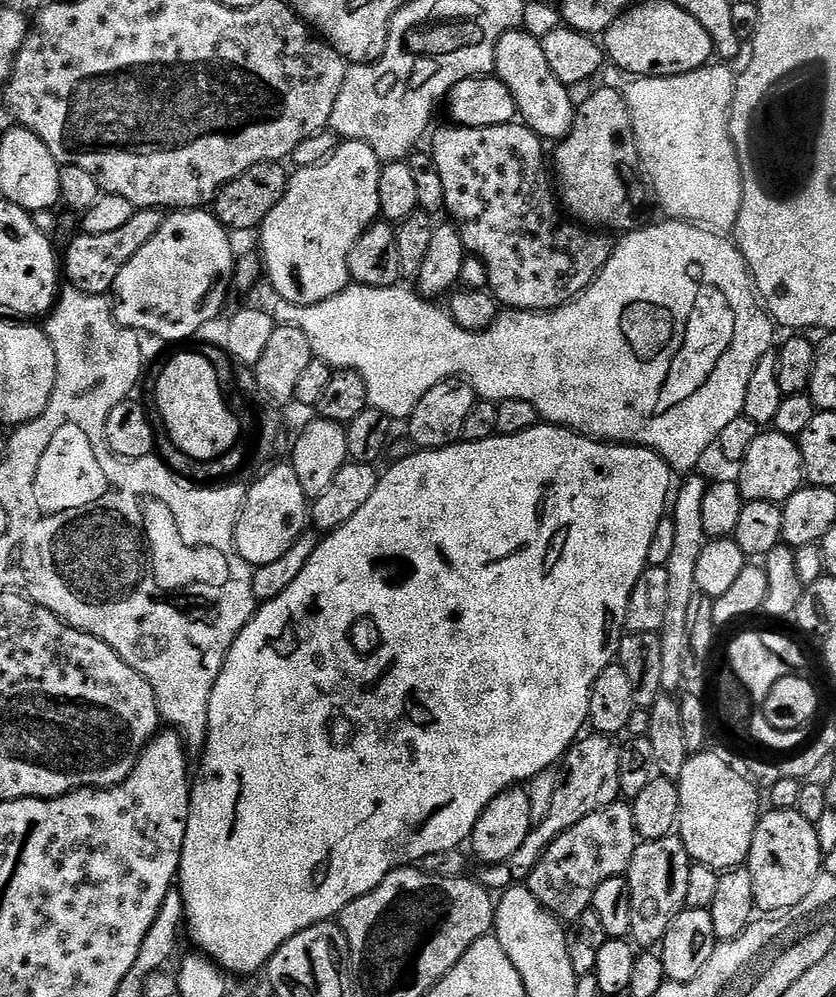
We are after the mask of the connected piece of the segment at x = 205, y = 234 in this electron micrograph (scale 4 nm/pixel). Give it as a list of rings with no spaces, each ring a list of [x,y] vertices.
[[[176,210],[167,215],[158,234],[154,234],[154,238],[122,266],[122,274],[118,274],[114,289],[117,322],[124,328],[134,328],[141,334],[149,332],[164,340],[188,340],[195,332],[202,331],[211,320],[219,318],[220,311],[228,304],[228,295],[234,292],[238,255],[232,249],[231,238],[229,229],[211,211]]]

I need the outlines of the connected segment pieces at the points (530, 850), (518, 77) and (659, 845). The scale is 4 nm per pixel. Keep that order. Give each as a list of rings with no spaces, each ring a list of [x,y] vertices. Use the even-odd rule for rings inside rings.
[[[599,734],[581,735],[568,750],[568,755],[562,761],[562,768],[568,773],[560,780],[560,785],[552,792],[552,801],[548,804],[548,817],[537,823],[532,832],[518,846],[515,854],[510,854],[500,864],[494,864],[483,869],[482,883],[489,890],[503,890],[523,885],[528,875],[538,866],[542,854],[556,841],[556,837],[578,826],[582,818],[590,818],[603,808],[609,808],[621,799],[619,782],[619,762],[621,745],[613,737]],[[617,743],[617,744],[616,744]]]
[[[524,31],[508,32],[500,39],[496,47],[494,75],[510,90],[510,94],[514,94],[519,119],[531,132],[548,142],[565,140],[572,129],[577,109],[571,102],[569,85],[562,83],[554,70],[550,70],[550,62],[546,62],[546,53],[540,45],[540,36],[531,36]]]
[[[673,834],[666,838],[637,843],[626,879],[632,895],[630,936],[641,949],[655,949],[670,931],[672,923],[678,918],[680,912],[686,908],[693,865],[694,861],[689,856],[686,846],[680,841],[679,835]]]

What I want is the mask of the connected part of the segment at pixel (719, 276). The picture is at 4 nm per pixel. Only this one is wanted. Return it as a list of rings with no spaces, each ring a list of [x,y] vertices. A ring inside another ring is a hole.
[[[712,62],[712,63],[709,63],[709,64],[708,64],[708,65],[707,65],[707,66],[705,66],[705,67],[703,67],[703,68],[698,68],[698,69],[695,69],[695,70],[693,70],[693,72],[690,72],[690,73],[682,73],[682,74],[678,74],[678,75],[677,75],[677,76],[672,76],[672,77],[642,77],[642,76],[632,76],[632,75],[625,75],[625,73],[624,73],[624,72],[623,72],[623,70],[622,70],[622,69],[620,69],[620,68],[617,68],[617,67],[615,67],[615,66],[608,66],[608,67],[605,67],[605,68],[604,68],[604,69],[603,69],[603,72],[602,72],[602,80],[603,80],[603,83],[604,83],[604,84],[605,84],[605,85],[607,85],[607,87],[609,87],[609,88],[613,88],[613,89],[614,89],[614,90],[618,90],[618,91],[619,91],[619,92],[620,92],[620,93],[621,93],[621,94],[622,94],[622,98],[623,98],[623,99],[624,99],[624,101],[625,101],[625,102],[626,102],[626,106],[627,106],[627,107],[628,107],[628,109],[629,109],[629,110],[630,110],[630,118],[631,118],[631,119],[632,119],[632,121],[633,121],[633,122],[634,122],[634,134],[635,134],[635,135],[636,135],[636,149],[637,149],[637,150],[639,150],[639,152],[640,152],[640,158],[641,158],[641,161],[642,161],[642,168],[645,168],[645,170],[646,170],[646,171],[648,171],[648,176],[649,176],[649,178],[650,178],[650,179],[652,179],[652,188],[653,188],[653,190],[654,190],[654,191],[656,191],[656,196],[657,196],[657,198],[658,198],[658,199],[660,199],[660,204],[661,204],[661,206],[662,206],[662,207],[664,207],[664,212],[665,212],[665,214],[666,214],[666,215],[668,215],[668,216],[673,216],[673,218],[674,218],[674,219],[676,219],[676,220],[685,220],[685,222],[686,222],[686,223],[688,223],[688,224],[684,224],[684,225],[680,225],[680,224],[679,224],[679,222],[678,222],[678,221],[676,221],[676,220],[672,220],[672,221],[670,221],[670,222],[669,222],[669,224],[652,224],[652,225],[650,225],[650,226],[649,226],[649,228],[647,228],[647,226],[641,226],[641,227],[639,227],[639,228],[637,228],[637,229],[636,229],[636,231],[634,231],[634,232],[629,232],[629,233],[627,233],[627,235],[625,235],[625,236],[624,236],[624,237],[623,237],[623,239],[621,239],[621,240],[624,240],[624,241],[622,241],[622,242],[621,242],[621,244],[619,244],[619,243],[617,243],[617,244],[616,244],[616,245],[615,245],[615,247],[613,247],[613,250],[612,250],[612,257],[610,257],[610,258],[609,258],[609,260],[608,260],[608,261],[607,261],[607,262],[606,262],[606,266],[605,266],[605,267],[604,267],[604,269],[603,269],[603,270],[602,270],[602,271],[601,271],[601,272],[600,272],[600,273],[599,273],[599,274],[598,274],[598,275],[596,275],[596,281],[595,281],[595,282],[593,282],[593,284],[591,284],[591,286],[590,286],[590,287],[589,287],[589,288],[588,288],[588,289],[587,289],[587,290],[585,290],[585,292],[583,292],[583,294],[582,294],[582,295],[581,295],[581,296],[577,296],[577,297],[576,297],[576,299],[574,299],[574,300],[572,300],[572,301],[571,301],[571,302],[570,302],[570,303],[569,303],[569,304],[563,304],[563,306],[561,306],[561,307],[560,307],[560,308],[554,308],[554,309],[552,309],[552,311],[550,311],[550,312],[522,312],[522,311],[519,311],[519,310],[508,310],[508,311],[505,311],[505,312],[504,312],[504,313],[503,313],[503,314],[501,314],[501,315],[499,315],[499,316],[497,316],[497,317],[496,317],[496,321],[495,321],[495,323],[493,323],[493,324],[491,324],[491,325],[490,325],[490,326],[489,326],[489,327],[488,327],[488,329],[487,329],[487,330],[485,330],[485,331],[484,331],[484,332],[471,332],[471,331],[470,331],[470,330],[466,330],[466,329],[465,329],[465,328],[460,328],[460,327],[459,327],[459,326],[458,326],[458,322],[457,322],[457,321],[456,321],[456,319],[454,319],[454,318],[453,318],[453,316],[452,316],[452,315],[451,315],[451,314],[449,314],[449,313],[448,313],[448,312],[447,312],[447,311],[445,311],[445,309],[444,309],[444,312],[443,312],[443,310],[442,310],[442,309],[440,309],[440,308],[435,308],[435,306],[434,306],[434,305],[432,305],[432,304],[435,304],[435,303],[432,303],[432,302],[429,302],[429,301],[428,301],[428,300],[427,300],[427,299],[425,299],[425,297],[423,297],[423,296],[421,296],[421,295],[420,295],[420,293],[419,293],[419,291],[416,291],[416,290],[413,290],[413,289],[412,289],[412,292],[411,292],[411,290],[410,290],[410,289],[408,289],[408,288],[404,288],[404,287],[405,287],[405,286],[397,286],[397,287],[394,287],[394,288],[371,288],[371,287],[370,287],[370,286],[362,286],[362,285],[361,285],[361,284],[354,284],[354,283],[349,283],[349,285],[348,285],[348,287],[347,287],[347,288],[343,288],[343,290],[341,290],[341,292],[339,292],[339,293],[338,293],[338,295],[336,295],[336,296],[335,296],[335,297],[334,297],[334,298],[326,298],[326,299],[325,299],[325,300],[323,300],[323,301],[322,301],[322,302],[318,302],[318,303],[317,303],[317,304],[286,304],[286,303],[281,303],[281,304],[280,304],[280,305],[279,305],[279,307],[280,307],[280,312],[279,312],[279,311],[278,311],[278,316],[279,316],[279,319],[280,319],[280,320],[281,320],[281,321],[283,321],[283,323],[286,323],[286,324],[292,324],[292,325],[293,325],[293,326],[294,326],[294,327],[295,327],[295,328],[297,328],[297,329],[298,329],[298,330],[302,330],[302,331],[303,331],[303,332],[304,332],[304,333],[305,333],[305,334],[306,334],[306,338],[310,338],[310,346],[311,346],[311,347],[312,347],[312,354],[313,354],[313,357],[315,357],[315,359],[318,359],[318,360],[325,360],[325,362],[326,362],[326,363],[328,363],[328,364],[329,364],[329,365],[330,365],[330,367],[332,367],[332,368],[333,368],[333,369],[334,369],[334,370],[343,370],[343,371],[345,371],[345,372],[356,372],[356,373],[357,373],[357,374],[359,374],[359,375],[360,375],[360,377],[361,377],[361,378],[363,378],[363,379],[364,379],[364,381],[365,381],[365,382],[366,382],[366,390],[367,390],[367,391],[368,391],[368,403],[369,403],[369,405],[371,405],[371,407],[373,407],[373,408],[377,408],[377,409],[378,409],[378,410],[382,410],[382,414],[386,414],[386,415],[387,415],[387,416],[389,416],[389,417],[390,417],[390,418],[391,418],[391,419],[392,419],[392,420],[393,420],[393,421],[396,421],[396,422],[399,422],[399,420],[400,420],[400,422],[404,422],[404,421],[407,421],[407,418],[408,418],[408,415],[409,415],[409,414],[411,414],[411,412],[412,412],[412,411],[413,411],[413,410],[414,410],[414,406],[418,406],[418,402],[422,402],[422,398],[423,398],[423,397],[424,397],[424,395],[426,395],[426,393],[427,393],[427,392],[429,392],[429,391],[430,391],[430,390],[434,390],[434,386],[438,386],[438,385],[439,385],[439,384],[441,384],[441,382],[442,382],[442,381],[444,381],[444,380],[454,380],[454,379],[457,379],[457,378],[459,378],[459,379],[462,379],[462,380],[466,380],[466,381],[468,381],[468,383],[469,383],[469,384],[471,384],[471,385],[472,385],[472,389],[474,389],[474,391],[475,391],[475,392],[476,392],[476,395],[477,395],[477,397],[479,397],[479,399],[481,399],[481,400],[490,400],[490,401],[493,401],[493,402],[499,402],[499,401],[502,401],[502,400],[506,400],[506,399],[521,399],[521,400],[522,400],[522,401],[523,401],[523,402],[530,402],[530,405],[531,405],[531,406],[534,406],[534,408],[535,408],[535,409],[536,409],[536,410],[537,410],[537,414],[538,414],[538,416],[539,416],[539,419],[540,419],[540,420],[541,420],[541,421],[544,421],[544,422],[547,422],[547,423],[550,423],[550,424],[556,424],[556,425],[558,425],[558,427],[559,427],[559,428],[568,428],[568,429],[569,429],[569,430],[570,430],[570,431],[572,431],[572,432],[578,432],[578,433],[580,433],[580,435],[581,435],[581,436],[591,436],[591,437],[592,437],[592,439],[594,439],[594,440],[602,440],[602,441],[605,441],[605,442],[611,442],[611,443],[614,443],[614,444],[634,444],[634,445],[637,445],[637,446],[639,446],[639,447],[642,447],[642,448],[652,448],[652,449],[653,449],[653,450],[654,450],[654,451],[656,451],[656,452],[657,452],[657,453],[658,453],[658,455],[660,455],[660,456],[661,456],[661,457],[662,457],[662,459],[664,459],[664,460],[665,460],[665,462],[667,462],[667,464],[668,464],[668,465],[669,465],[669,466],[671,466],[671,468],[672,468],[672,470],[673,470],[673,473],[676,473],[676,474],[680,474],[680,472],[684,472],[684,473],[683,473],[683,474],[692,474],[692,473],[695,473],[695,472],[696,472],[696,471],[697,471],[697,469],[699,469],[699,468],[696,468],[696,467],[698,467],[698,466],[699,466],[699,464],[700,464],[700,459],[702,459],[702,458],[703,458],[703,456],[704,456],[704,455],[706,455],[706,454],[707,454],[707,452],[708,452],[708,447],[710,447],[710,446],[711,446],[711,444],[712,444],[712,447],[713,447],[713,445],[715,445],[715,444],[716,444],[716,443],[717,443],[717,441],[719,441],[719,439],[720,439],[720,435],[721,435],[721,434],[722,434],[722,430],[726,430],[726,426],[730,426],[730,422],[734,422],[734,418],[738,418],[738,417],[739,417],[739,416],[741,416],[741,415],[742,415],[742,413],[743,413],[743,410],[744,410],[744,403],[745,403],[745,402],[746,402],[746,388],[747,388],[747,387],[748,387],[748,386],[750,386],[750,378],[751,378],[751,377],[752,377],[752,375],[753,375],[753,374],[754,374],[754,370],[755,370],[755,369],[756,369],[756,367],[757,367],[757,366],[758,366],[758,362],[762,362],[762,358],[763,358],[763,357],[764,357],[764,355],[766,355],[766,354],[767,354],[767,352],[771,352],[771,351],[773,351],[773,348],[774,348],[774,345],[772,345],[772,328],[773,328],[773,329],[774,329],[774,321],[773,321],[773,319],[772,319],[772,317],[771,317],[771,316],[769,316],[769,315],[768,315],[768,313],[767,313],[767,311],[766,311],[766,309],[765,309],[765,307],[764,307],[764,305],[763,305],[763,303],[762,303],[762,301],[761,301],[761,299],[760,299],[760,297],[759,297],[759,295],[758,295],[758,293],[757,293],[757,290],[756,290],[756,285],[755,285],[755,283],[754,283],[754,281],[753,281],[753,279],[752,279],[752,273],[751,273],[751,272],[749,272],[749,271],[748,271],[748,264],[747,264],[747,263],[745,263],[745,261],[744,261],[744,256],[743,256],[743,255],[742,255],[742,253],[741,253],[741,252],[740,252],[740,249],[739,249],[739,248],[737,248],[737,247],[736,247],[736,245],[735,245],[735,243],[733,243],[733,241],[732,241],[732,240],[731,240],[731,239],[728,239],[728,240],[723,240],[723,238],[722,238],[722,237],[720,237],[720,236],[719,236],[719,234],[718,234],[718,233],[716,233],[716,232],[712,232],[712,233],[708,233],[708,232],[707,232],[707,230],[706,230],[706,229],[704,229],[704,228],[728,228],[728,230],[732,230],[732,229],[735,229],[735,226],[736,226],[736,219],[737,219],[737,218],[738,218],[738,214],[739,214],[739,213],[740,213],[740,207],[741,207],[741,206],[742,206],[742,198],[743,198],[743,197],[744,197],[744,173],[743,173],[743,172],[741,172],[741,170],[740,170],[740,159],[739,159],[739,158],[738,158],[738,157],[737,157],[737,156],[736,156],[736,147],[735,147],[735,146],[734,146],[734,142],[733,142],[733,141],[732,141],[732,135],[731,135],[731,134],[730,134],[730,130],[729,130],[729,129],[728,129],[728,118],[729,118],[729,116],[731,116],[731,115],[732,115],[732,103],[733,103],[733,102],[734,102],[734,94],[735,94],[735,93],[736,93],[736,77],[737,77],[737,73],[736,73],[736,72],[735,72],[735,71],[733,71],[733,72],[731,72],[731,70],[730,70],[730,69],[728,69],[728,68],[731,68],[731,67],[729,67],[729,65],[728,65],[728,64],[727,64],[727,63],[724,63],[724,62]],[[680,235],[684,235],[684,236],[688,236],[688,237],[686,237],[686,238],[685,238],[685,240],[684,240],[684,244],[685,244],[685,246],[686,246],[686,247],[688,247],[688,249],[684,249],[684,244],[683,244],[683,242],[682,242],[682,241],[680,241],[680,240],[676,240],[676,236],[680,236]]]

